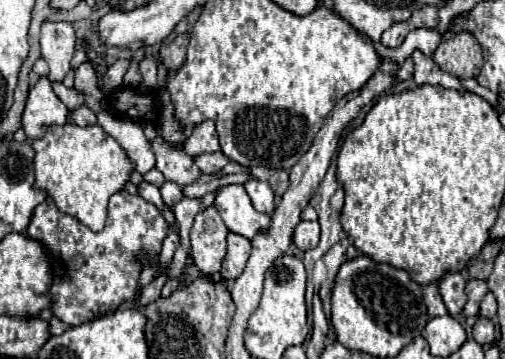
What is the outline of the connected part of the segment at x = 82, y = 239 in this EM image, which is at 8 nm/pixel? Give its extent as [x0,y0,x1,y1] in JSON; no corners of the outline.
[27,190,169,326]

